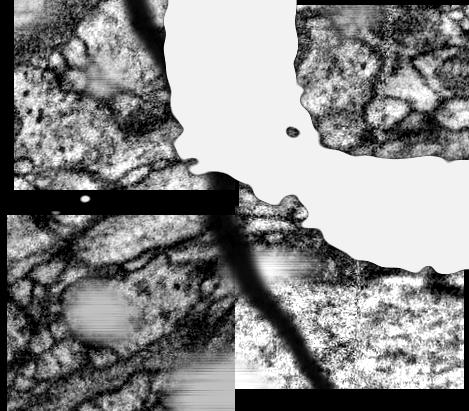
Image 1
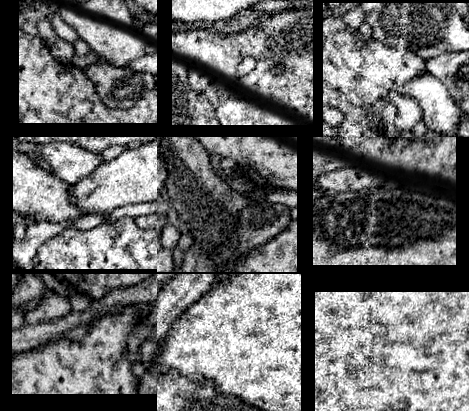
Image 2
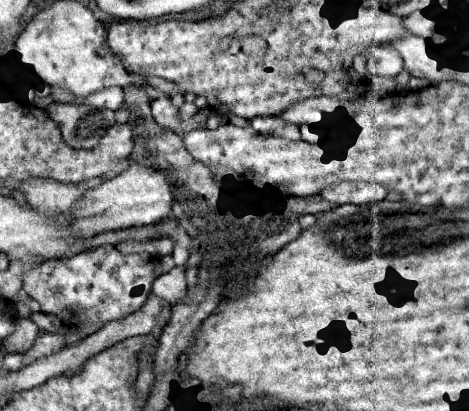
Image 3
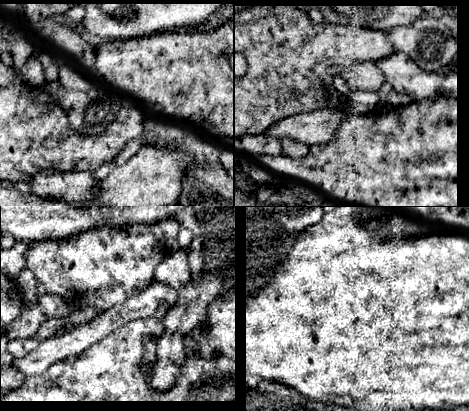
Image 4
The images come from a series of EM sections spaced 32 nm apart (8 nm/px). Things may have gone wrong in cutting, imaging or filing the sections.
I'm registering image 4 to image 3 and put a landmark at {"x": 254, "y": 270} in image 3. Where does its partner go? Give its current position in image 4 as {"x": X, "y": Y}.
{"x": 274, "y": 254}

